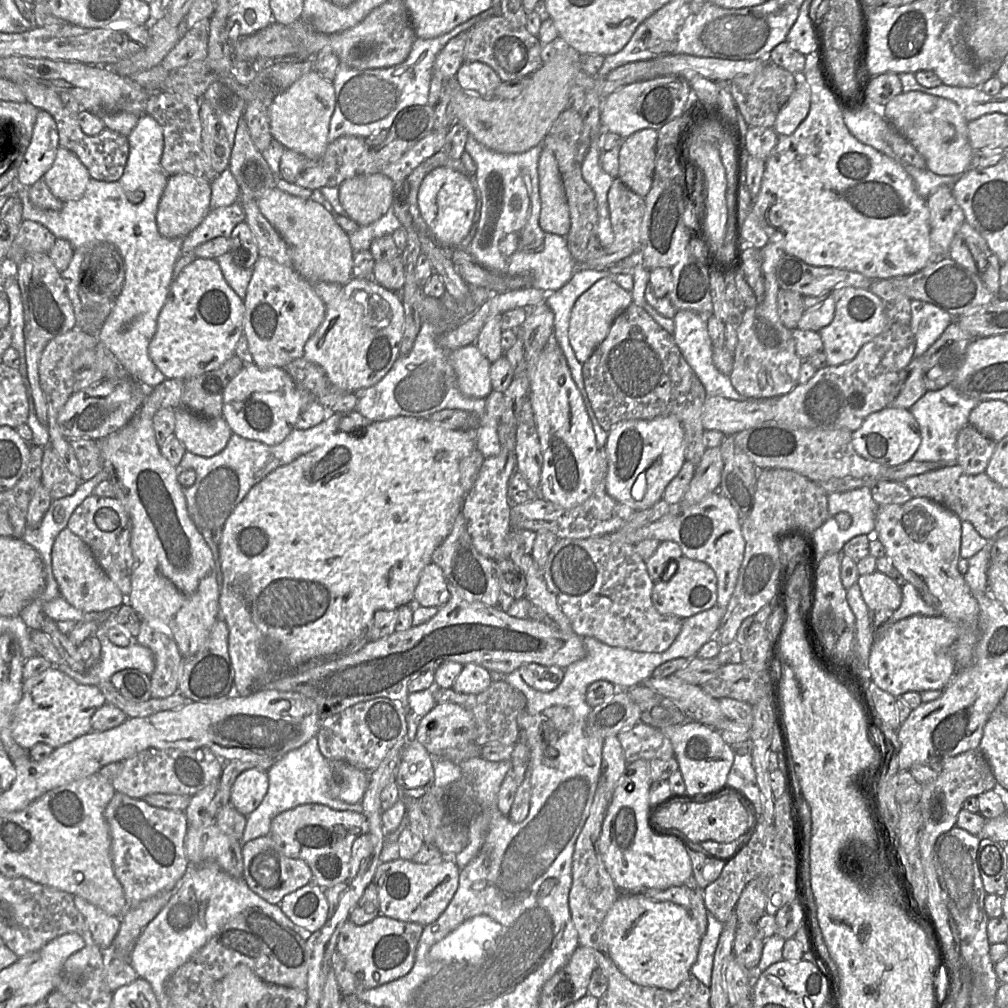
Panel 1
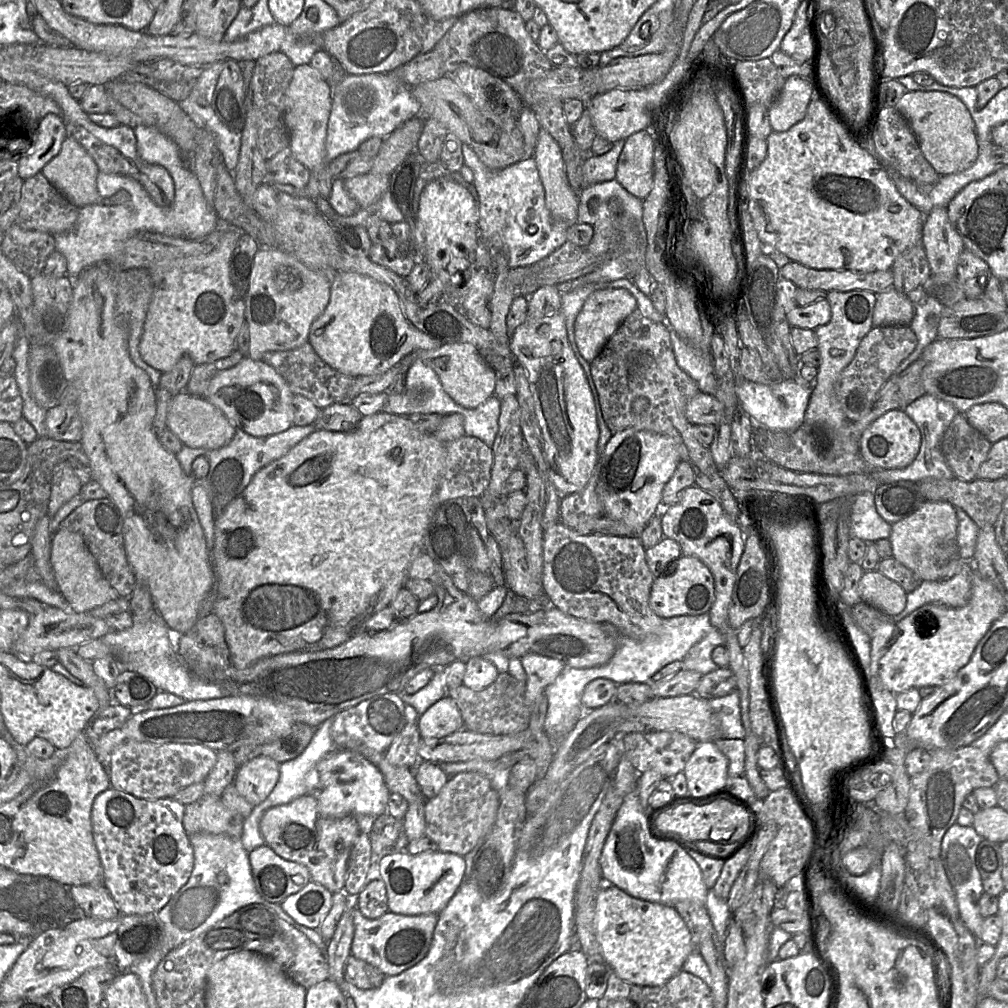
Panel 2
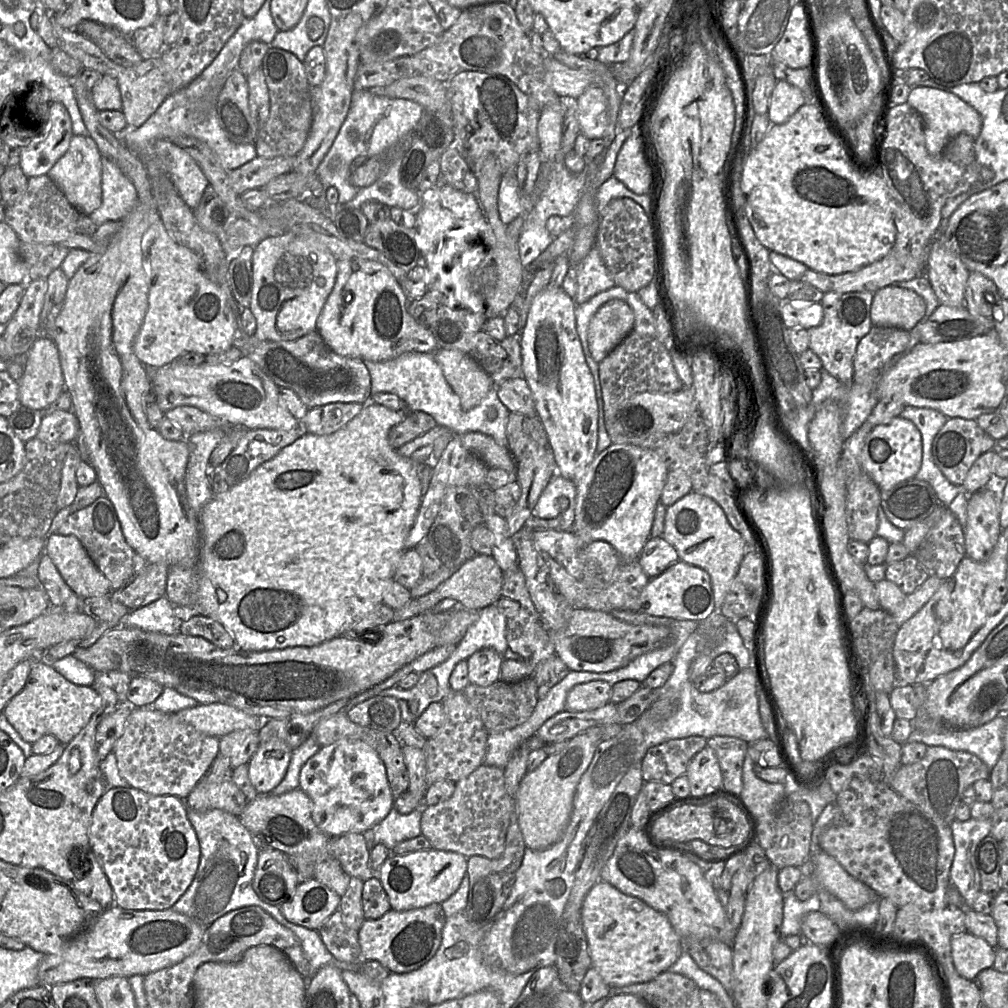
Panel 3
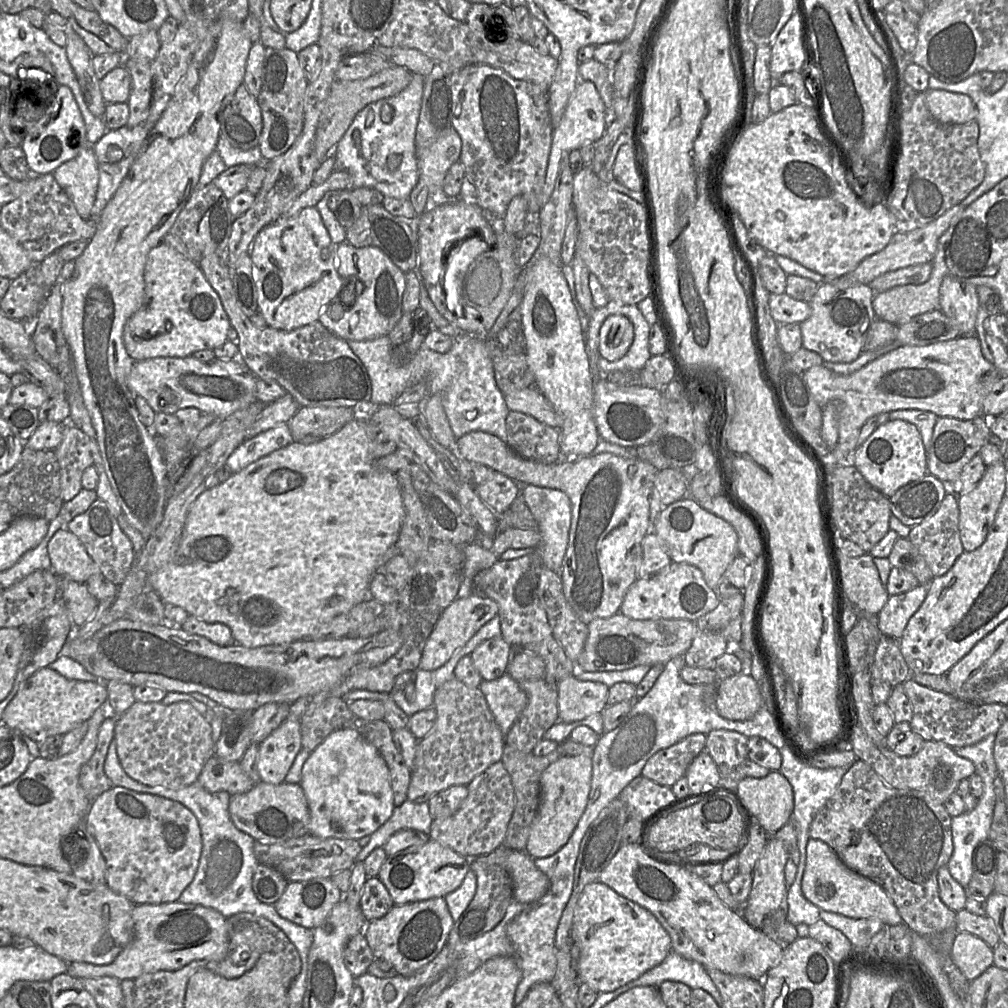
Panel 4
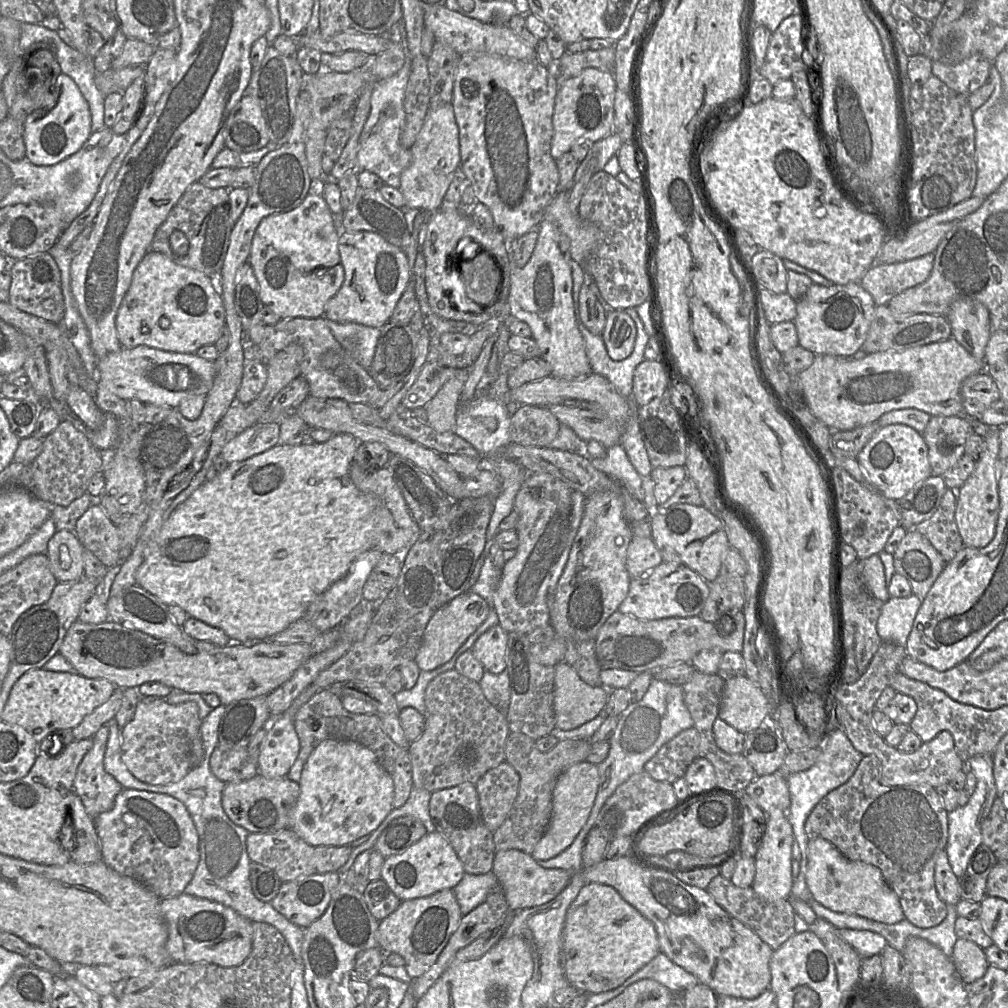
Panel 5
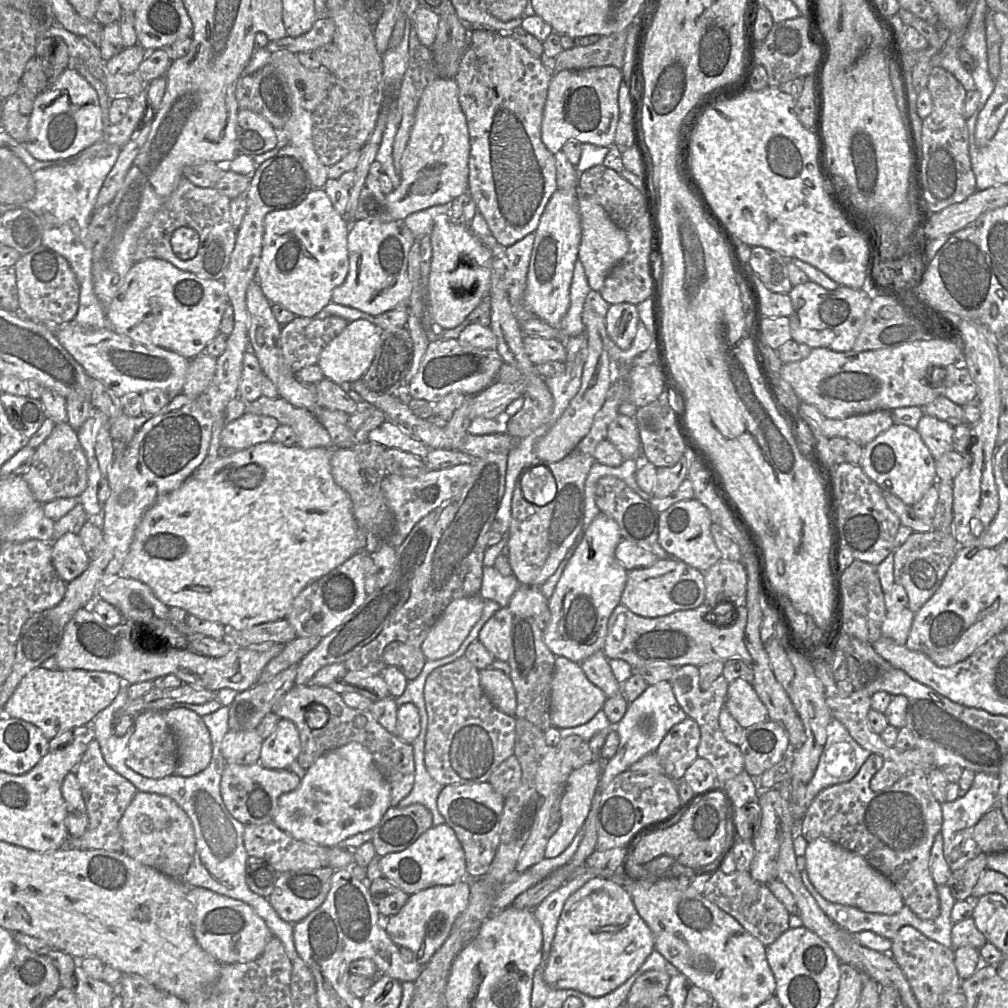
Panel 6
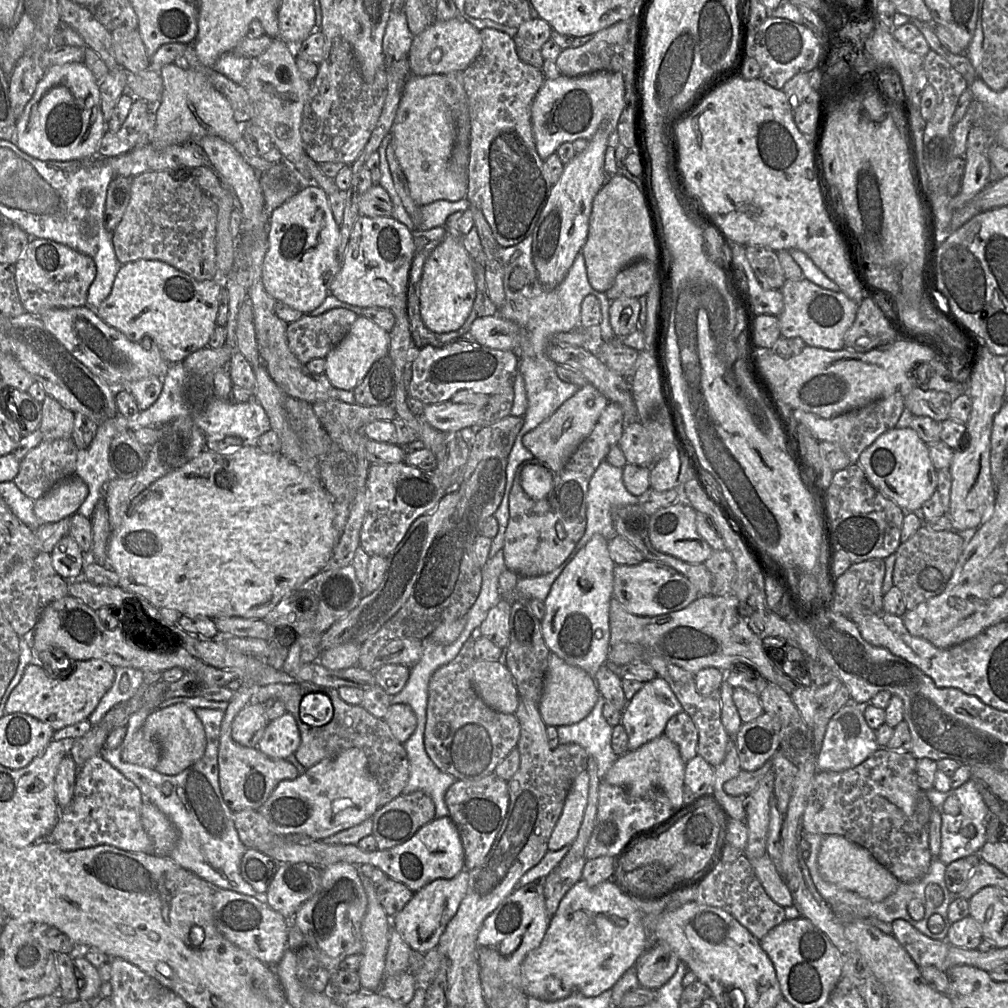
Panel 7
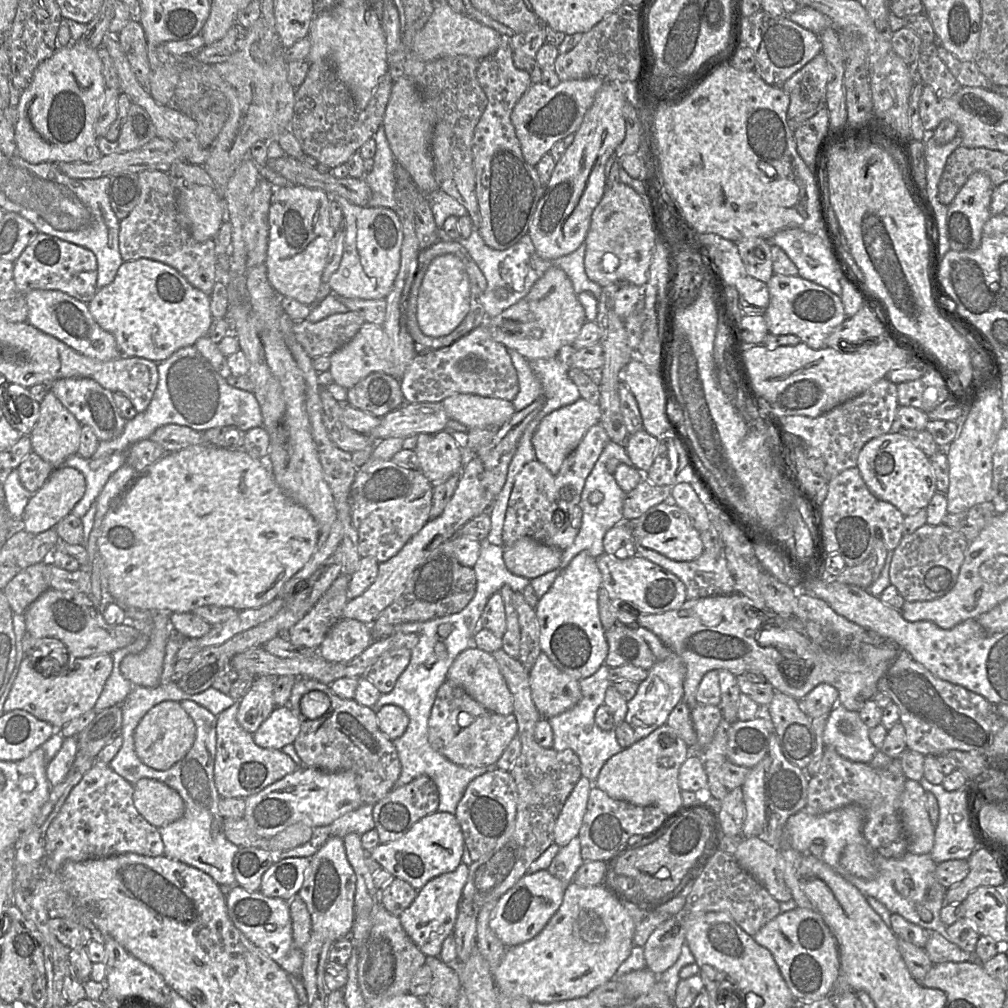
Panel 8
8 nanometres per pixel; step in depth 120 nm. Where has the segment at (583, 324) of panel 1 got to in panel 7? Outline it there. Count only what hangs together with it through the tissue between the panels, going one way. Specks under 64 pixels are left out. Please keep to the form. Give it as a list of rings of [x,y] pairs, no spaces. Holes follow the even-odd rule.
[[[620,297],[611,300],[609,307],[610,324],[617,338],[623,338],[637,327],[640,303],[635,297]]]

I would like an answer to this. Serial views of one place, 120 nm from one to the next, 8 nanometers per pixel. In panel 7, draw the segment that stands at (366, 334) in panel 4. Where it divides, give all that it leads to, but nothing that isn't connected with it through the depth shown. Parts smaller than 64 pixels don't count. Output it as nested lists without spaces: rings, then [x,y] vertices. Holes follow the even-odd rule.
[[[359,216],[352,229],[340,271],[330,285],[330,294],[341,302],[360,308],[391,309],[397,302],[407,301],[409,273],[416,254],[413,232],[397,219],[390,217]]]

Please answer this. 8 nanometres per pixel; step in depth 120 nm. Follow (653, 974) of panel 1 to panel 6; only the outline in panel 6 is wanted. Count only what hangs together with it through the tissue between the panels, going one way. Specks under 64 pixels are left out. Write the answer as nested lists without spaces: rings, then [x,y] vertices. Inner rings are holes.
[[[596,877],[566,901],[544,970],[544,980],[553,989],[573,989],[591,997],[602,997],[624,984],[654,949],[653,933],[638,914],[629,893],[610,879]]]

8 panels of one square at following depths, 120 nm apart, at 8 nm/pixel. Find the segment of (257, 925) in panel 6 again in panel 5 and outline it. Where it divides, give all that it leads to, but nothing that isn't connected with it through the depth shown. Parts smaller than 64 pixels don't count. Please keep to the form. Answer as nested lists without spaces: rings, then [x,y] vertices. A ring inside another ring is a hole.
[[[182,893],[161,899],[160,910],[168,929],[165,949],[174,963],[240,965],[252,949],[252,922],[220,903]]]

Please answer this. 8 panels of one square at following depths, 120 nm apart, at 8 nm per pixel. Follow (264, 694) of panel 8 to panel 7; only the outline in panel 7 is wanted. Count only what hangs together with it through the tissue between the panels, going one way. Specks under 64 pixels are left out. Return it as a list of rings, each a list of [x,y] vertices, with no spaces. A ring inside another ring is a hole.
[[[252,701],[234,718],[231,726],[232,739],[245,747],[257,747],[269,720],[264,704]]]

